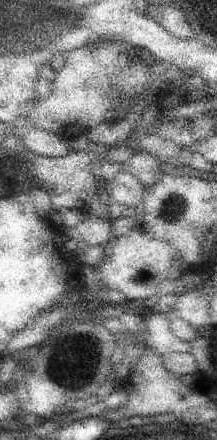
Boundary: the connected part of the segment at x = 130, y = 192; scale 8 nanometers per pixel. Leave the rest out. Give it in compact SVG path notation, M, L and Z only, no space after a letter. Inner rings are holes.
M121 170L121 172L113 178L113 182L103 188L103 196L105 196L105 200L109 200L109 202L117 202L117 204L129 206L131 210L137 212L137 206L139 206L139 202L143 200L145 190L147 190L147 188L143 188L141 182L139 182L135 176L131 176L131 174L127 174L125 170Z

